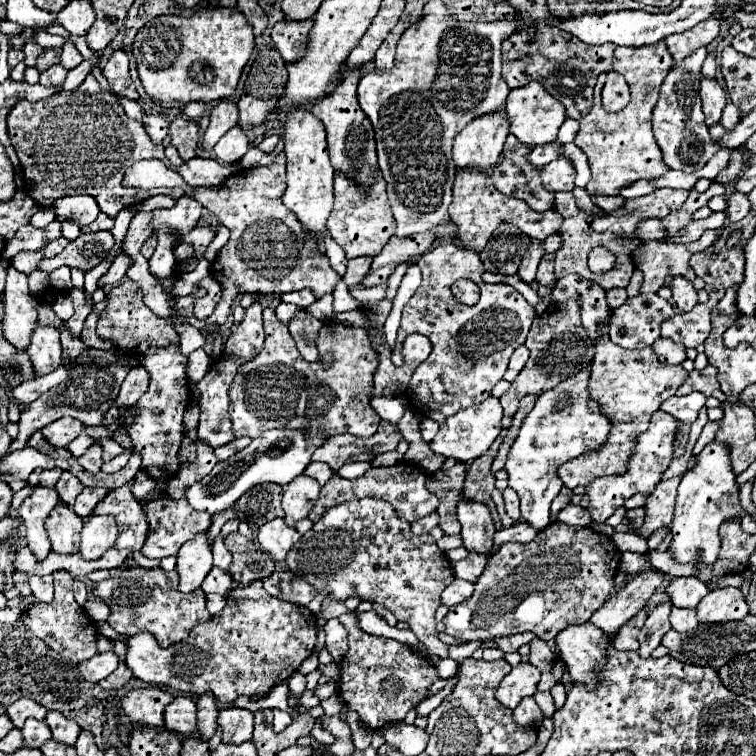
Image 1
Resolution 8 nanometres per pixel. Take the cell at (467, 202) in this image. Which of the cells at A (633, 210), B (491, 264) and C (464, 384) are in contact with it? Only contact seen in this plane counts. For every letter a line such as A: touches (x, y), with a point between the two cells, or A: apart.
A: touches (561, 218)
B: touches (501, 223)
C: touches (467, 248)

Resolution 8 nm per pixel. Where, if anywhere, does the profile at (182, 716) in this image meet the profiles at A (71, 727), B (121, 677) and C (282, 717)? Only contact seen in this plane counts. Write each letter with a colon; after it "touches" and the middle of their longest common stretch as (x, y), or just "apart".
A: apart
B: apart
C: apart

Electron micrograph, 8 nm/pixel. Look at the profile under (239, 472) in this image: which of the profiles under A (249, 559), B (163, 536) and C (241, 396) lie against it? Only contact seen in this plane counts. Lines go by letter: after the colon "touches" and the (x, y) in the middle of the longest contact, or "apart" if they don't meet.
A: apart
B: touches (196, 509)
C: touches (296, 430)

